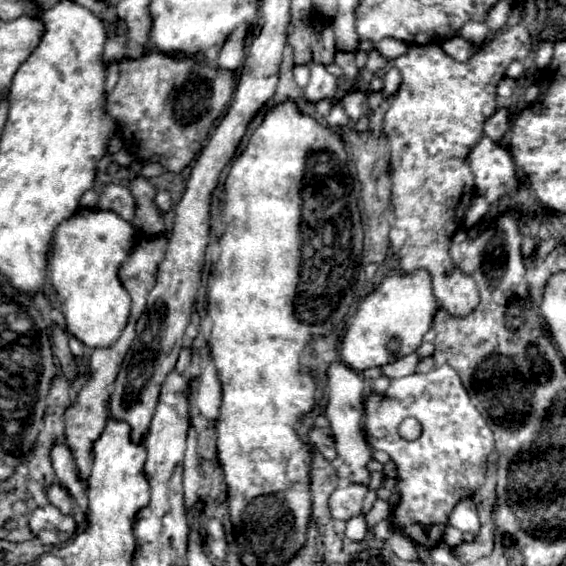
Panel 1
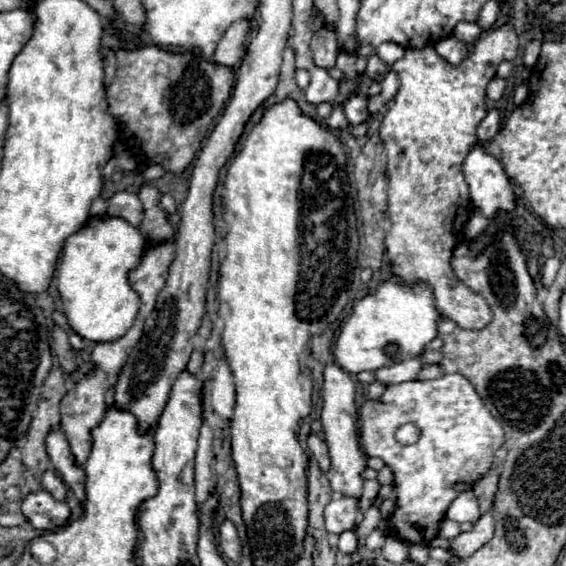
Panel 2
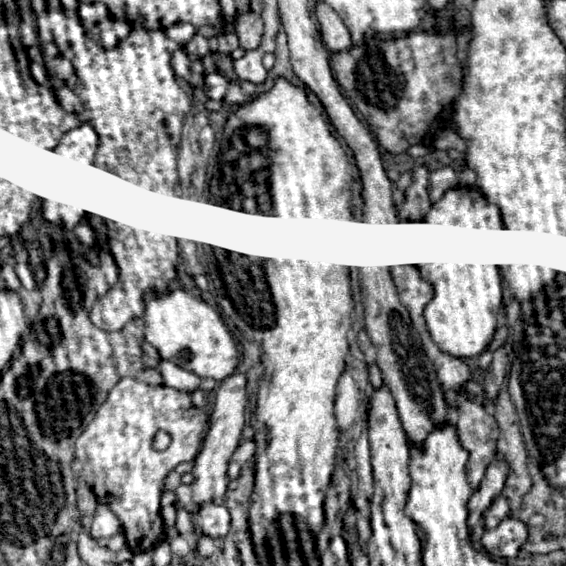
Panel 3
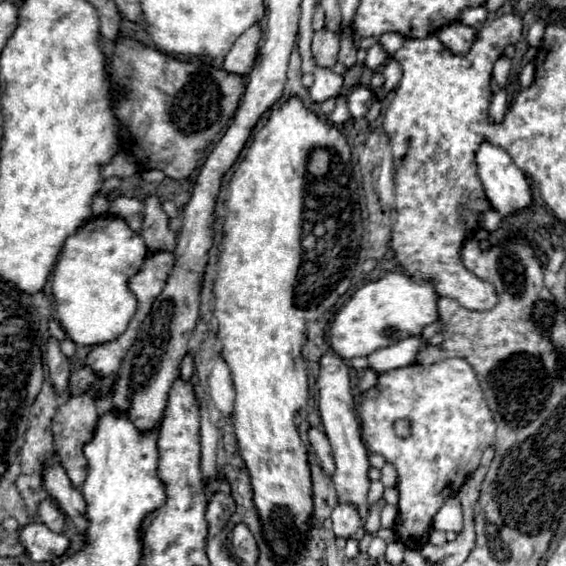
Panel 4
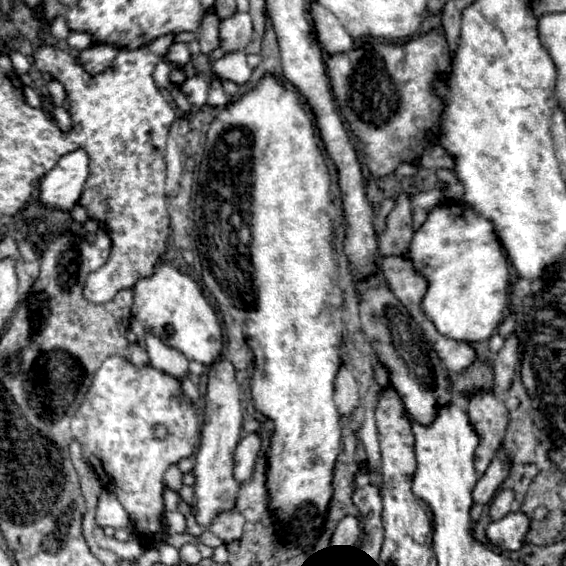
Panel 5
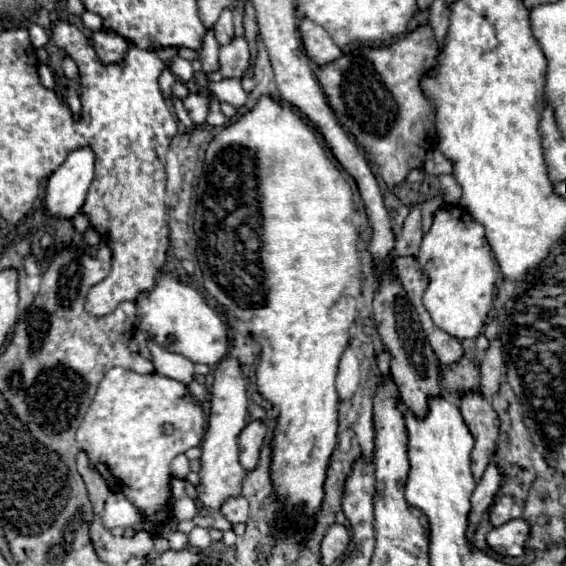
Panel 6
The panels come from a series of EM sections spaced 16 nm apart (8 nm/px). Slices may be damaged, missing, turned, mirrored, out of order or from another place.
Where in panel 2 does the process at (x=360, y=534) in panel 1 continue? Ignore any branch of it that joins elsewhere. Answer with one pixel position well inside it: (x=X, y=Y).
(x=347, y=543)

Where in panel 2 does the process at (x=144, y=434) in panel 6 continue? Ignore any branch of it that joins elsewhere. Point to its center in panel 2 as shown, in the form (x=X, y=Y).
(x=452, y=456)

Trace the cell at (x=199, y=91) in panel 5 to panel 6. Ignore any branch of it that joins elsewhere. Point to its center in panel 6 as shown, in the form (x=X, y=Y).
(x=198, y=105)

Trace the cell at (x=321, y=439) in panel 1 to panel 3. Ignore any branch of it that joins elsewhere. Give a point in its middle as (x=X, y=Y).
(x=244, y=452)

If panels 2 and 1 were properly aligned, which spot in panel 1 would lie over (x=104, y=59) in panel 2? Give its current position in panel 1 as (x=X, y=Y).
(x=108, y=65)

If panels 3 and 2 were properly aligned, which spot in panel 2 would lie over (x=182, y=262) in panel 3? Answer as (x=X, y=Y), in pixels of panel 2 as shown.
(x=382, y=257)

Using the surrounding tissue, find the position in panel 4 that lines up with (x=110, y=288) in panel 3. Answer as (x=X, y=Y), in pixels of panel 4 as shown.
(x=472, y=270)

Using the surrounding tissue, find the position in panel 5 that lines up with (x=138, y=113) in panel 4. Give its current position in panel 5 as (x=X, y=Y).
(x=425, y=107)

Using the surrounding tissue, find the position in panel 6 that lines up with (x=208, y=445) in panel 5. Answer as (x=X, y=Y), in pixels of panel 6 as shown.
(x=215, y=434)

